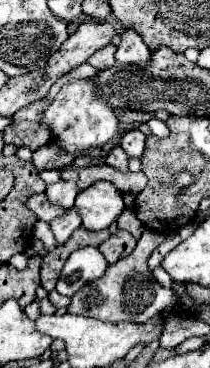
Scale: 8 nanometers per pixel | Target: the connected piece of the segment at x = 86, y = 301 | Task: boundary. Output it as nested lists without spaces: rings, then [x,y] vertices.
[[[144,230],[142,238],[138,240],[134,252],[122,260],[118,260],[116,264],[110,264],[106,274],[102,278],[98,278],[92,284],[86,284],[82,290],[78,290],[72,296],[72,302],[68,306],[70,314],[80,314],[80,316],[90,316],[96,320],[104,320],[104,322],[134,322],[134,324],[144,324],[148,322],[154,314],[164,312],[168,306],[176,304],[176,294],[172,290],[162,288],[156,278],[152,276],[152,272],[146,266],[148,256],[154,252],[154,248],[158,248],[164,242],[164,234],[158,230]]]

